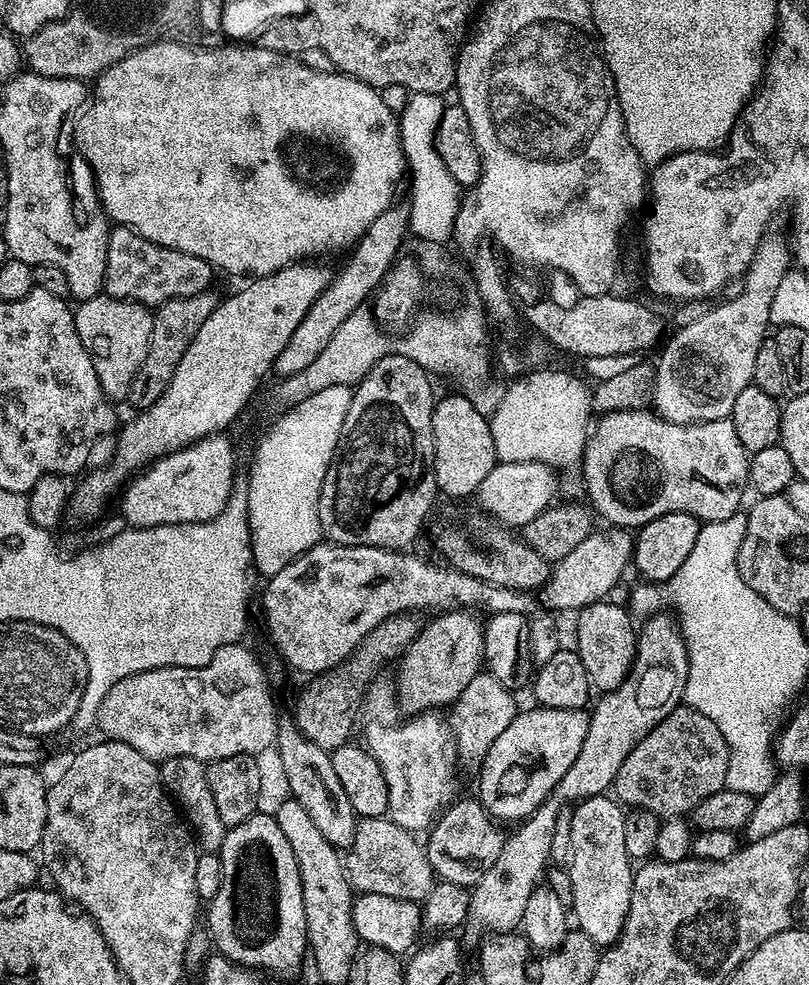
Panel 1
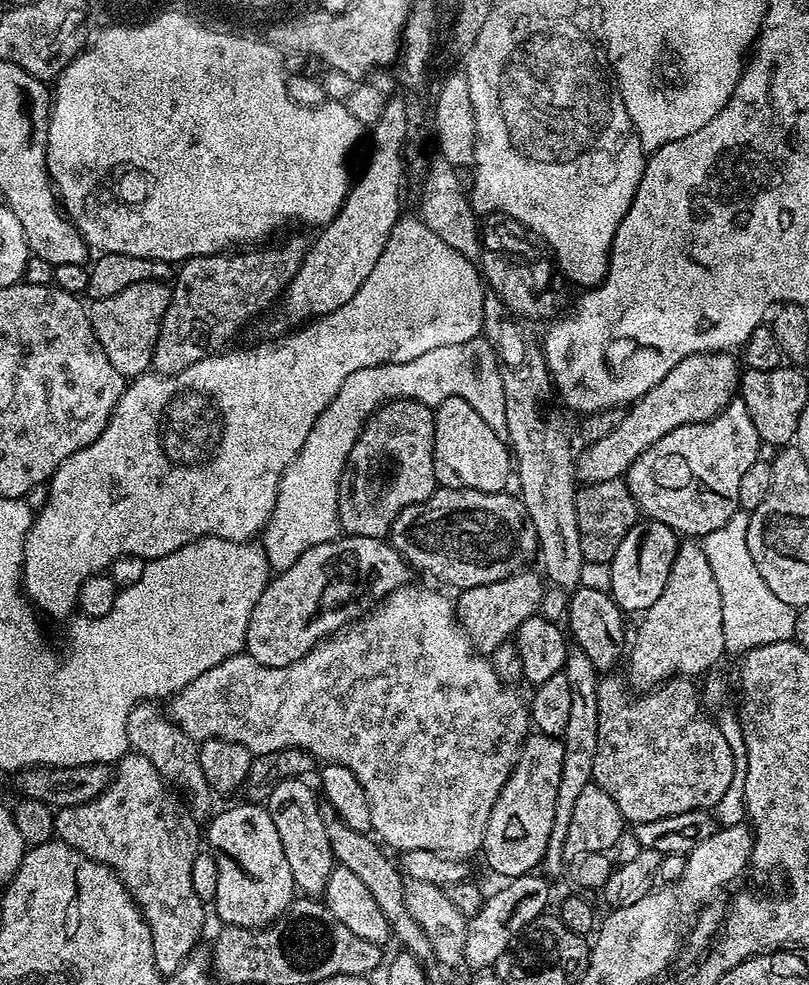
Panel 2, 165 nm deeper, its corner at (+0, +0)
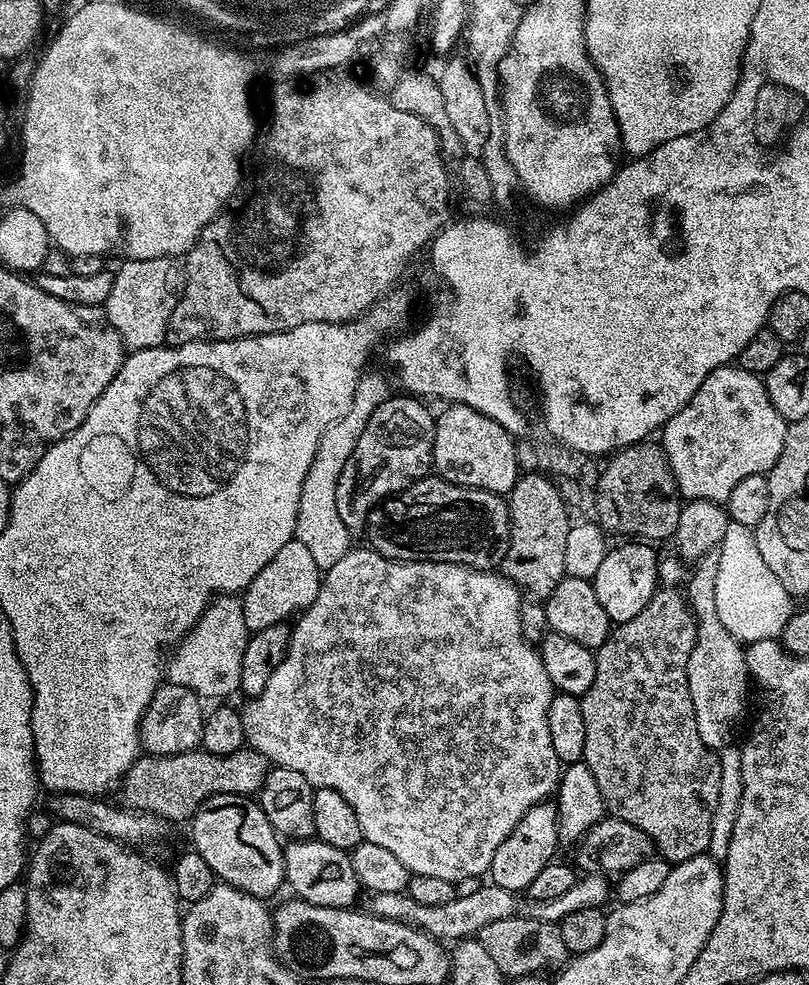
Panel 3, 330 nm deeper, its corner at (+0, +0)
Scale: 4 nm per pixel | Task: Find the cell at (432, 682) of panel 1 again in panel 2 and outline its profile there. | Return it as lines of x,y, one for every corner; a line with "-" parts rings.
521,570
498,582
463,589
460,597
455,597
456,618
464,627
464,633
470,638
472,647
481,654
491,654
498,645
515,637
517,630
526,622
526,618
540,612
543,600
545,581
541,573

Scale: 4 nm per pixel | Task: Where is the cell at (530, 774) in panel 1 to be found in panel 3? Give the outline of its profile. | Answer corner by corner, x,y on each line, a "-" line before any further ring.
541,802
530,810
526,810
522,822
518,822
518,826
514,826
510,838
506,838
506,842
502,842
502,846
498,846
498,850
494,850
490,869
491,883
517,894
528,889
530,882
534,882
534,878
538,878
538,874
542,874
546,865
553,863
555,856
552,855
555,854
556,848
561,847
558,834
559,821
560,817
555,803

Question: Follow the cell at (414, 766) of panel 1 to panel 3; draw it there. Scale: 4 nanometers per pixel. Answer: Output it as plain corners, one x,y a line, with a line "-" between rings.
363,547
350,550
342,558
338,558
338,562
334,562
334,566
330,566
323,573
318,598
309,608
300,613
295,621
295,624
297,623
296,628
294,624
291,629
288,637
288,655
270,674
270,678
266,682
266,690
262,690
262,694
251,697
247,701
248,705
243,705
240,717
244,727
244,738
247,747
262,753
275,767
298,770
298,774
302,774
302,778
306,778
306,782
310,782
313,789
336,788
338,794
342,794
342,798
346,798
346,802
350,802
350,806
354,809
354,814
358,817
358,826
362,826
364,839
376,843
377,846
383,846
385,850
390,850
390,854
394,854
394,858
398,858
398,862
402,862
402,866
406,866
409,873
430,874
433,878
446,878
453,882
472,880
475,876
482,875
483,872
485,875
491,869
494,850
498,850
498,846
502,846
502,842
506,842
506,838
510,838
514,826
518,826
518,822
522,822
526,810
547,801
557,791
562,765
558,754
554,754
554,746
550,742
550,726
546,726
546,710
550,710
554,689
550,678
546,674
546,666
542,666
539,651
532,642
524,640
522,634
522,625
519,621
519,608
522,599
521,589
517,588
511,580
507,580
503,574
497,574
492,570
467,568
461,564
447,564
446,562
387,560
380,552
372,551
371,547

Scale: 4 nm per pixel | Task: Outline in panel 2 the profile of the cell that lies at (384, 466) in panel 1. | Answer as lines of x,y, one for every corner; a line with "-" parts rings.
390,400
380,405
373,416
364,421
364,428
354,442
354,450
350,450
348,464
340,479
338,518
341,533
370,538
387,537
391,533
394,518
398,518
402,510
429,500
438,487
432,461
435,421
433,409
416,400

